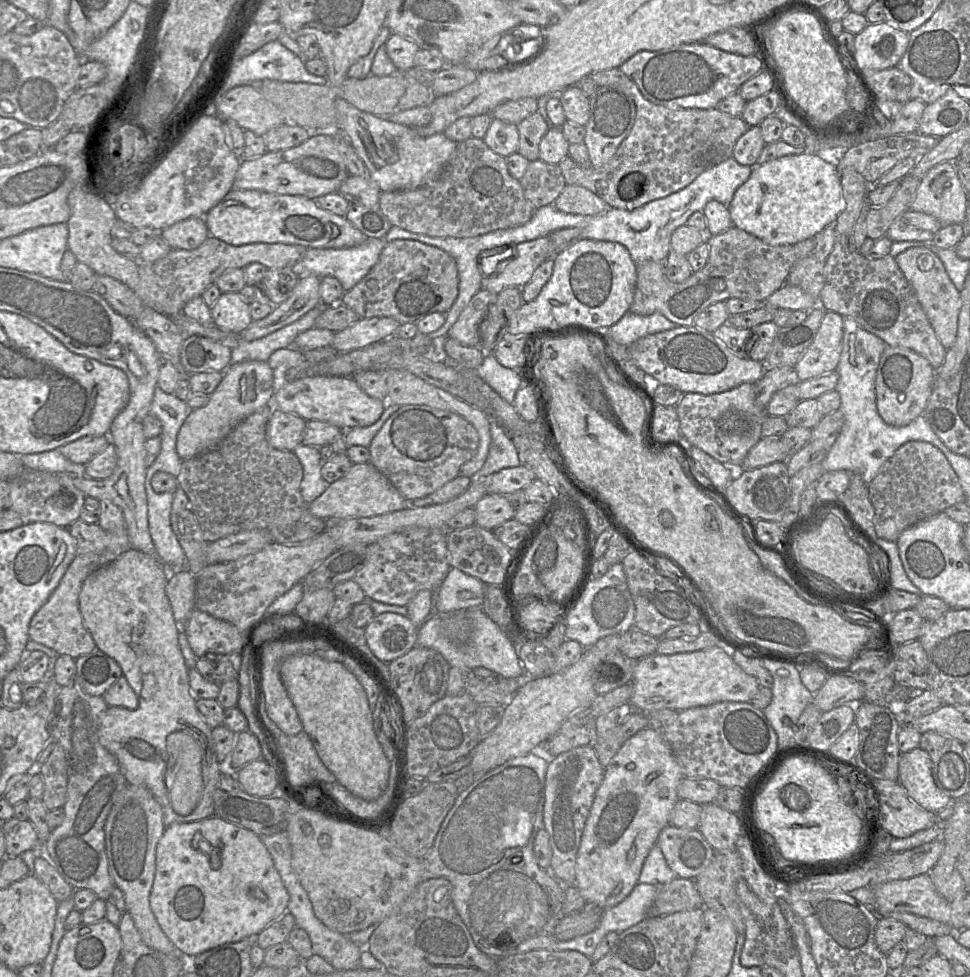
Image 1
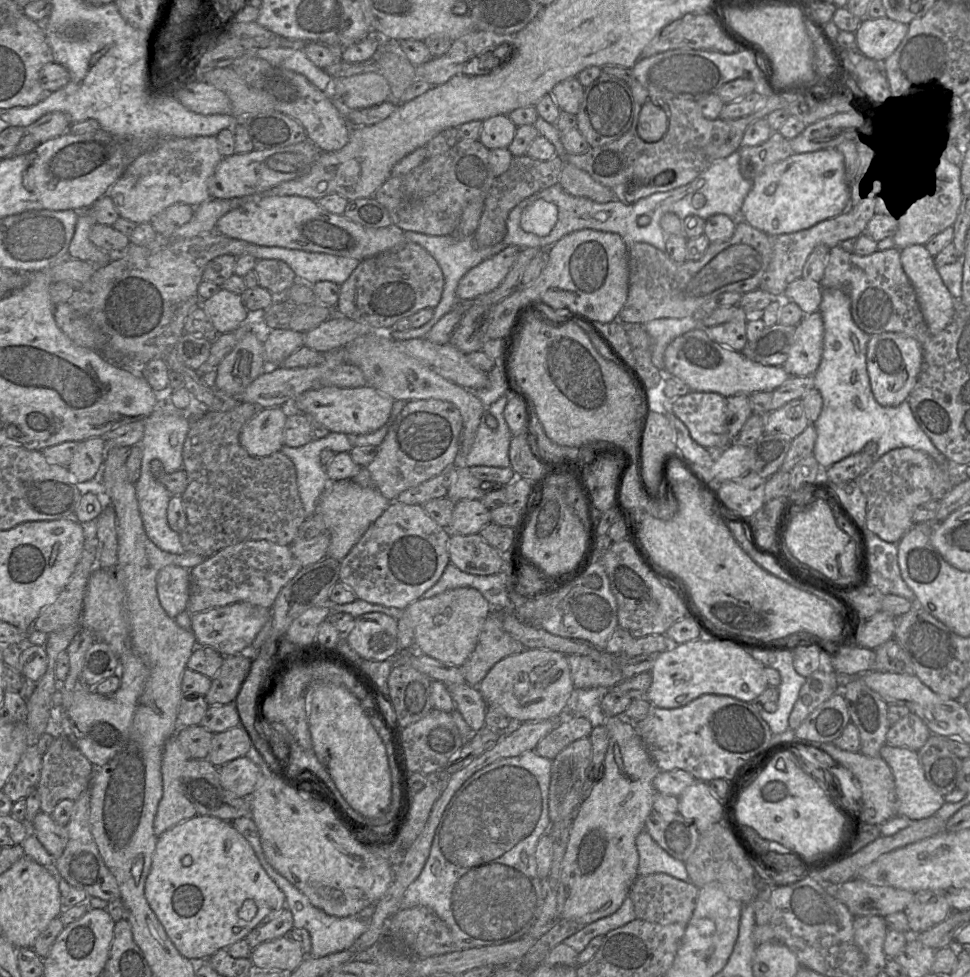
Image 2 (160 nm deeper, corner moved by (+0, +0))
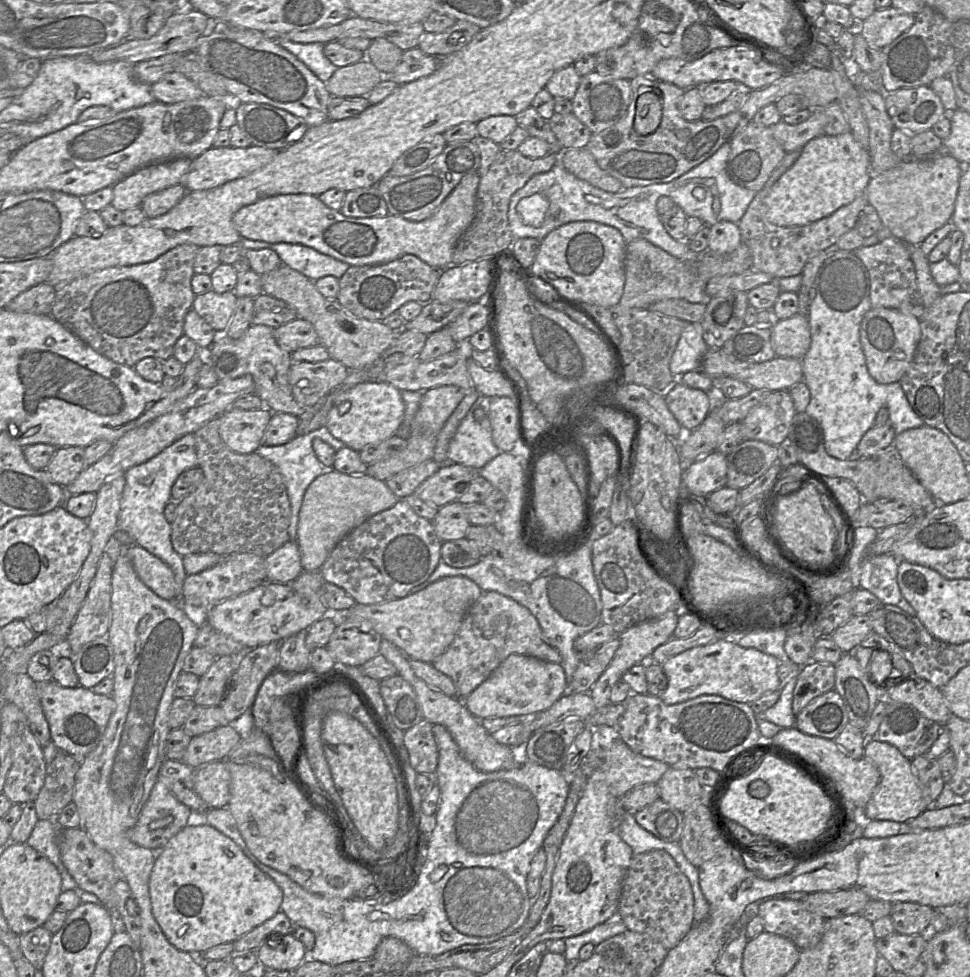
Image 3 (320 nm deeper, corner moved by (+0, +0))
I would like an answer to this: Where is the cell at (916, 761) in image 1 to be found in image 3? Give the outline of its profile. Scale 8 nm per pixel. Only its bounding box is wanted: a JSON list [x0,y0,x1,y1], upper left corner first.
[864,740,931,823]

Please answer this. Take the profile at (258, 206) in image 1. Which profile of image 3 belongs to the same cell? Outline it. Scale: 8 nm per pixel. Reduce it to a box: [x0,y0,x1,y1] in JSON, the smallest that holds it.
[232,174,479,271]

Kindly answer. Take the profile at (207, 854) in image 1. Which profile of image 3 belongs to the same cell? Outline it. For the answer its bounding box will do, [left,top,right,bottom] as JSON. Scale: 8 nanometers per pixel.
[149,823,283,961]

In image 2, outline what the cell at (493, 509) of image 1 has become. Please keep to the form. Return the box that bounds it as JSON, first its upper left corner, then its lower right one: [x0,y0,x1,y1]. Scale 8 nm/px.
[448,500,490,535]

